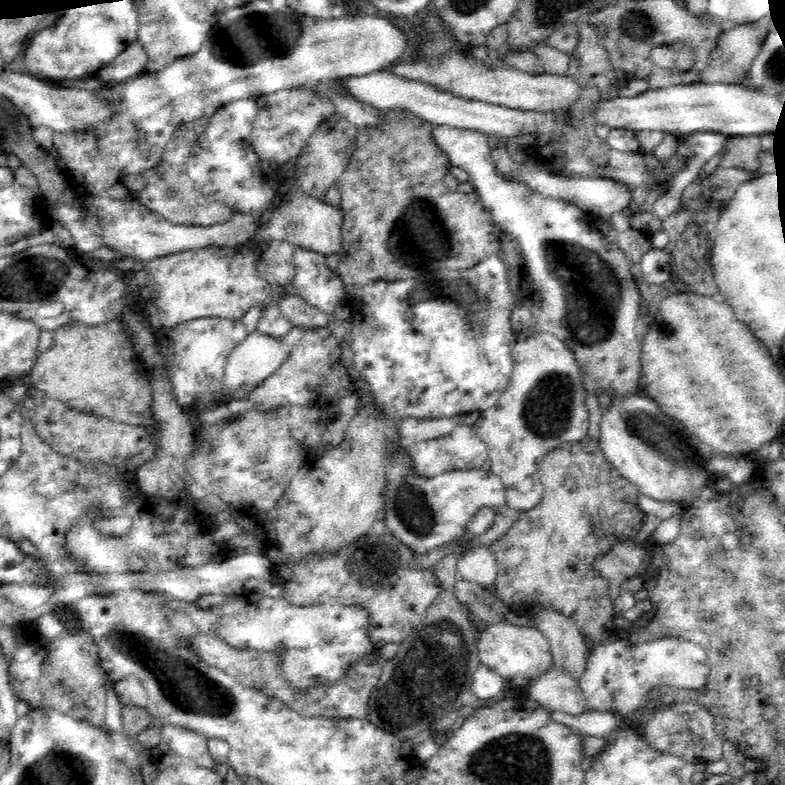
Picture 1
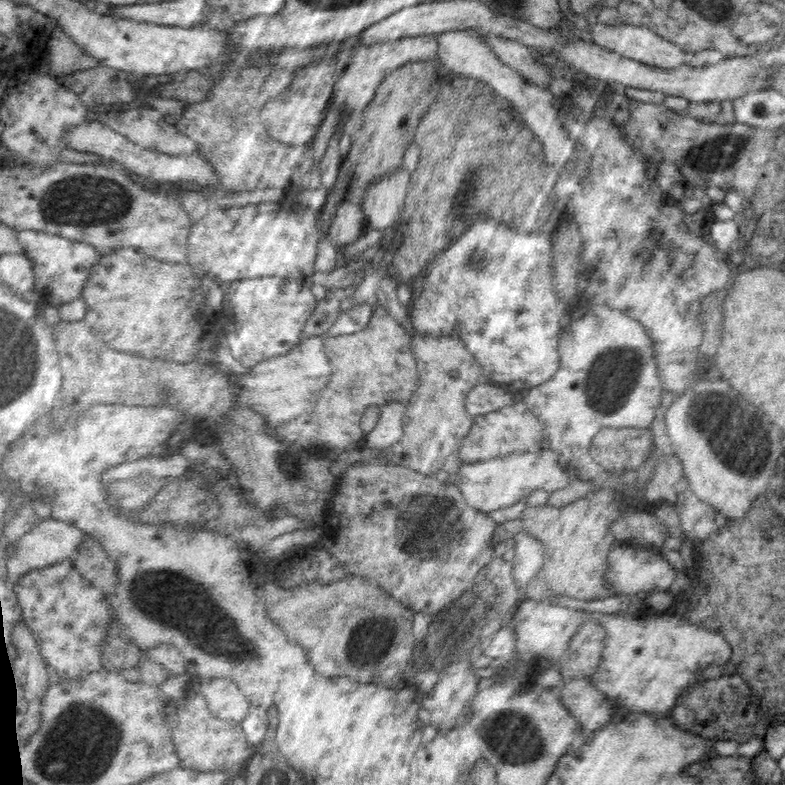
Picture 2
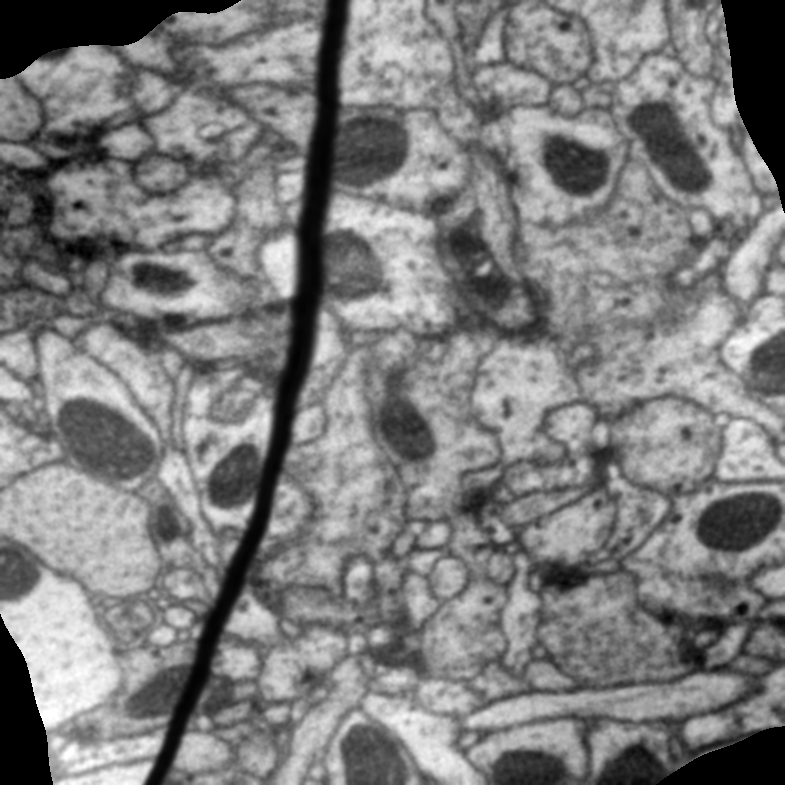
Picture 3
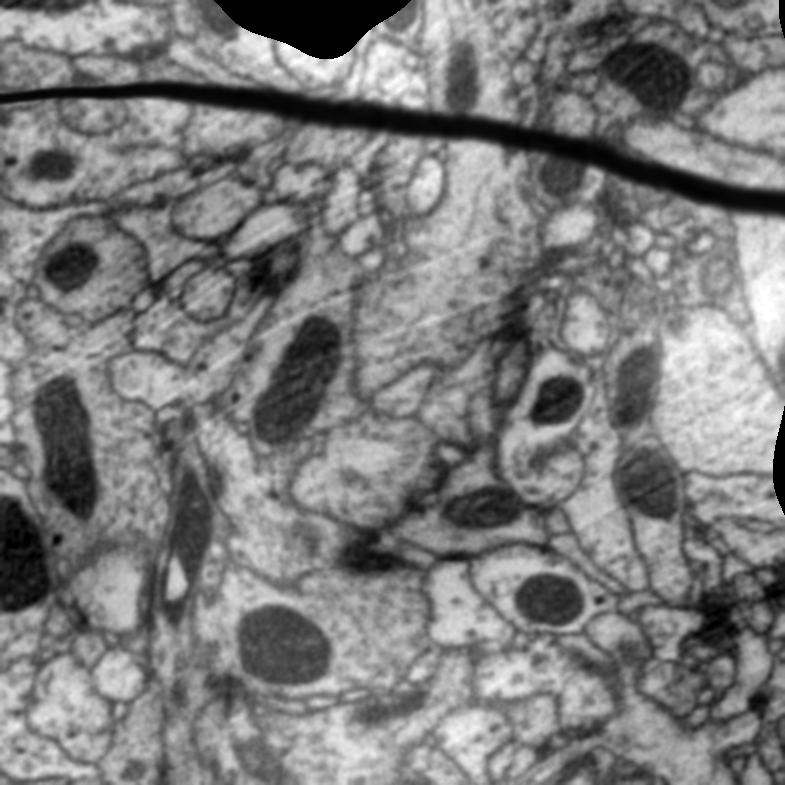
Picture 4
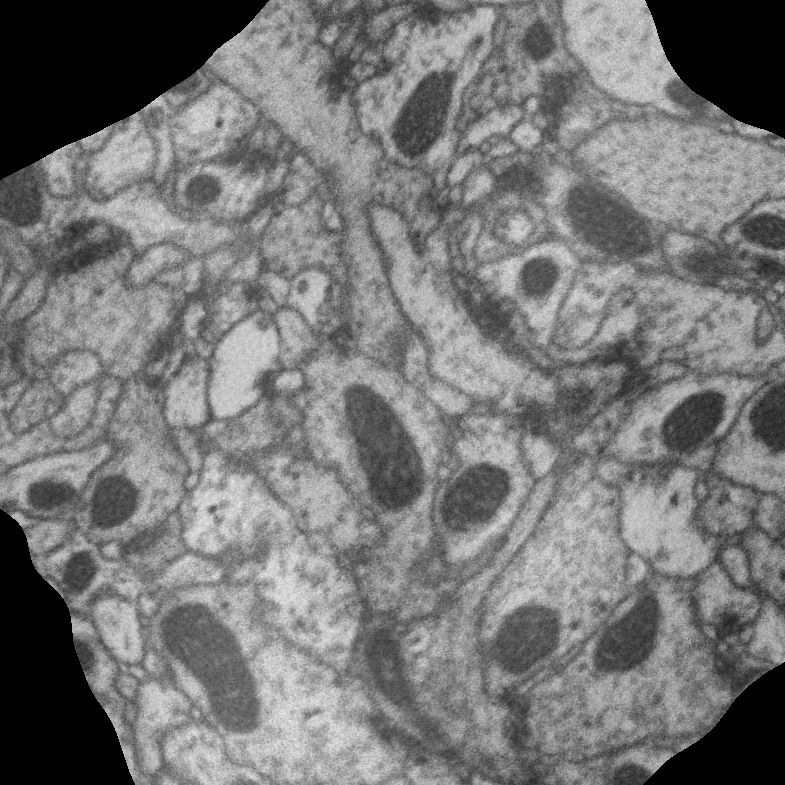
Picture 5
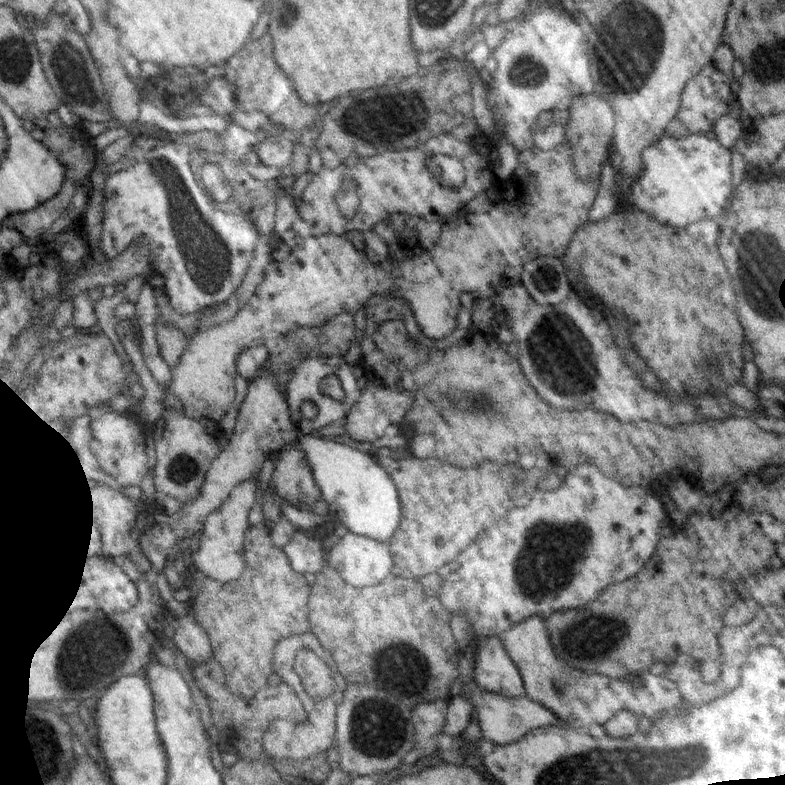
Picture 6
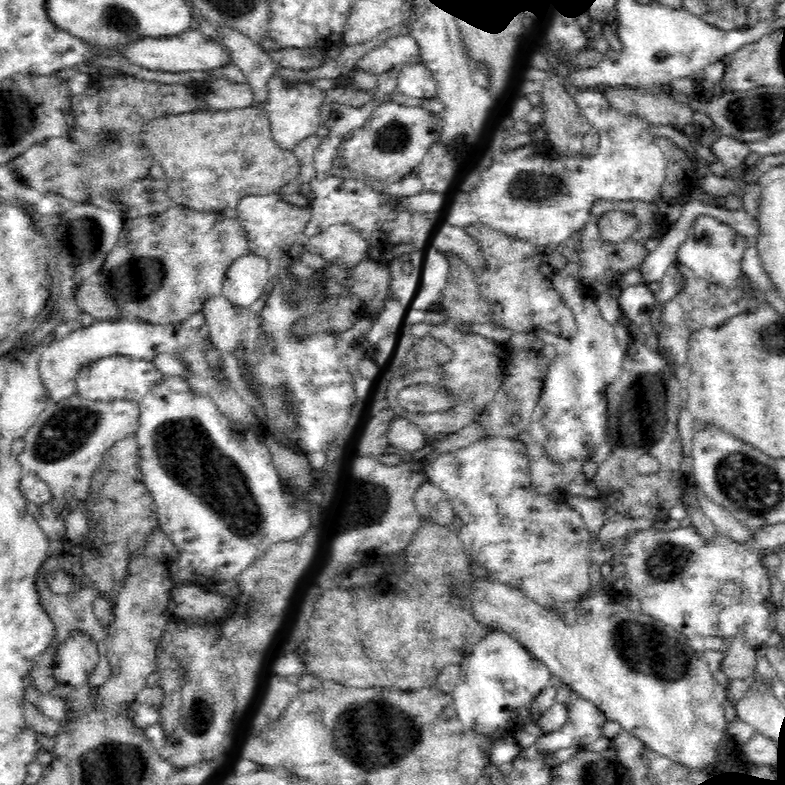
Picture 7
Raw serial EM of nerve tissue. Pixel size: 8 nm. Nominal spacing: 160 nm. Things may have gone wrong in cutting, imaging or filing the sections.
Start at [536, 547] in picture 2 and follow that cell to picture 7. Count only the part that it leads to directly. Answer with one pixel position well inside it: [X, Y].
[499, 679]

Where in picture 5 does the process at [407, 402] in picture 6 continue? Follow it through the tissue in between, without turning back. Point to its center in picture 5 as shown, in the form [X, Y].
[298, 339]

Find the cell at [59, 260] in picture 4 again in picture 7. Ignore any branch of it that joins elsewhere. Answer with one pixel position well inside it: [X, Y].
[165, 267]

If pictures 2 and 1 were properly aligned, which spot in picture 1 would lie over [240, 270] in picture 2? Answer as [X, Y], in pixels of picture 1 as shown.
[178, 318]

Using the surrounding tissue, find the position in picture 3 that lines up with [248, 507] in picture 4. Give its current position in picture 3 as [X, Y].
[404, 266]

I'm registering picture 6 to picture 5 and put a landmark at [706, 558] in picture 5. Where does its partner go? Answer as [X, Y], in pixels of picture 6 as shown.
[723, 159]

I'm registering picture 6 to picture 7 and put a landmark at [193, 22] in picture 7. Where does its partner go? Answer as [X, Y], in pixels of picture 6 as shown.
[134, 678]

